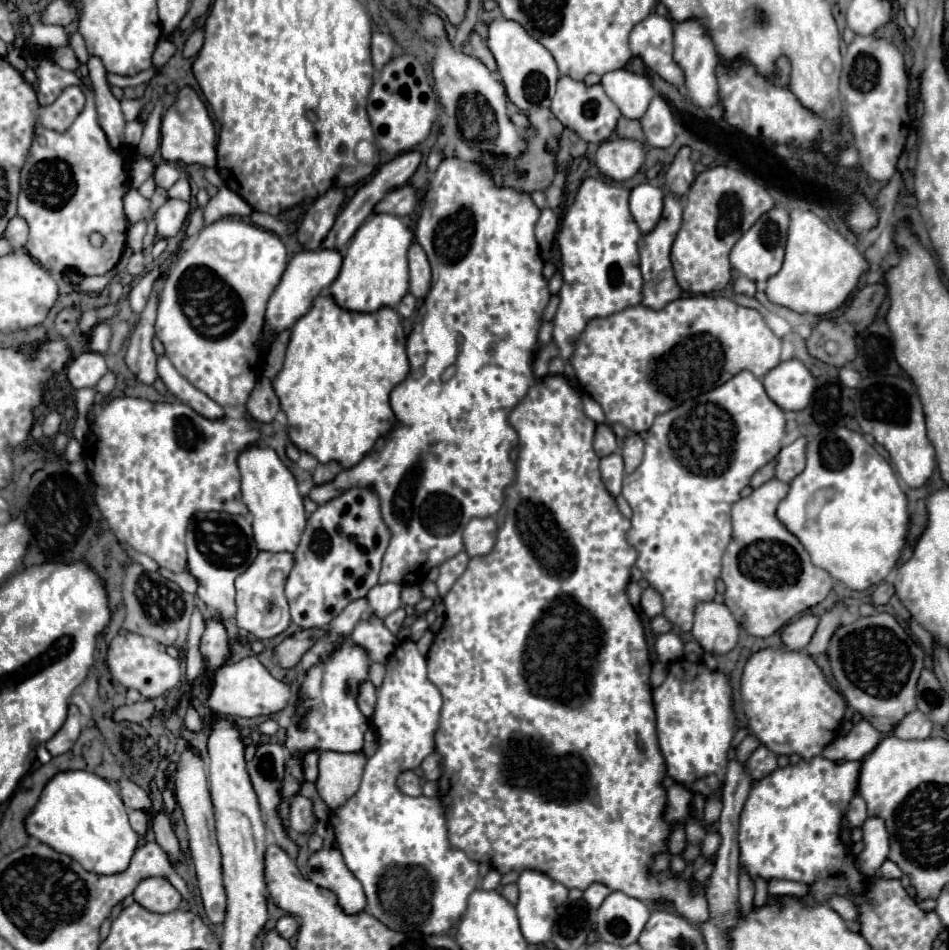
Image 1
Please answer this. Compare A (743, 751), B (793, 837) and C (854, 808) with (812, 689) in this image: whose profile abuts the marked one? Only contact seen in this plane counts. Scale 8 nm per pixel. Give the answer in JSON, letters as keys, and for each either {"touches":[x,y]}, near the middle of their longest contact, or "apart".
{"A":{"touches":[755,736]},"B":{"touches":[811,757]},"C":"apart"}

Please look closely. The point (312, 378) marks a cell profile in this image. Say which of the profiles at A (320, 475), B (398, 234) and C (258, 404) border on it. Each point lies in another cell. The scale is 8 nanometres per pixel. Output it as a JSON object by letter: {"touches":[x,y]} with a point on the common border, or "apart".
{"A":{"touches":[333,459]},"B":{"touches":[356,310]},"C":{"touches":[276,395]}}

